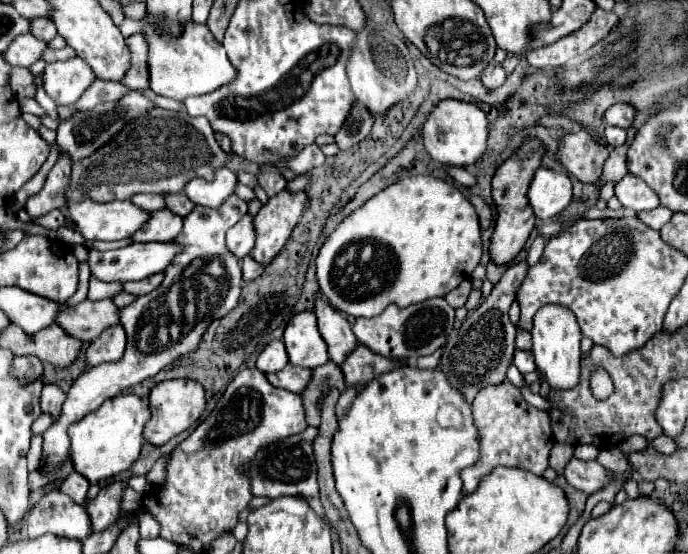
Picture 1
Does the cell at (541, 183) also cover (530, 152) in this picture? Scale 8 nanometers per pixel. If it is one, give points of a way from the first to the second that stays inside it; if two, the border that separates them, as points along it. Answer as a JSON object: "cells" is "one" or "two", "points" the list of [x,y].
{"cells":"two","points":[[539,222],[534,211],[530,208],[527,193],[532,183],[534,172],[541,165]]}

